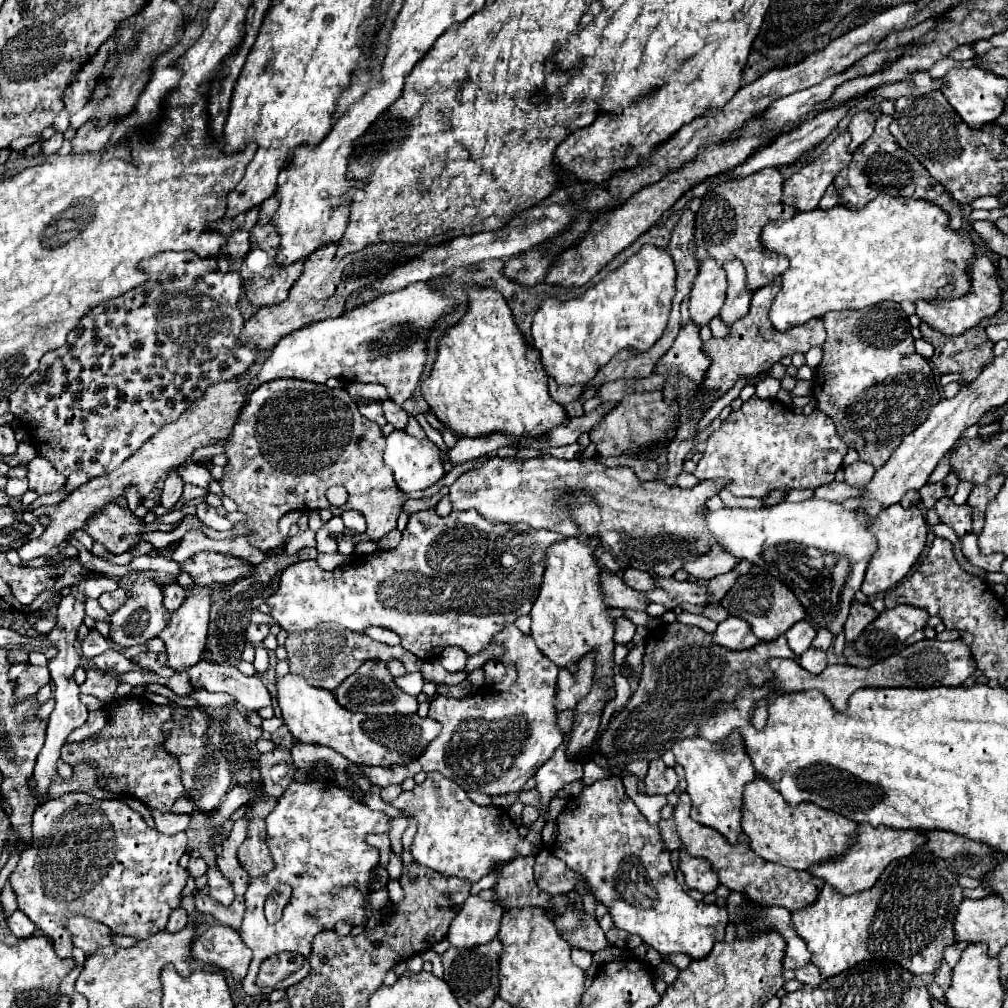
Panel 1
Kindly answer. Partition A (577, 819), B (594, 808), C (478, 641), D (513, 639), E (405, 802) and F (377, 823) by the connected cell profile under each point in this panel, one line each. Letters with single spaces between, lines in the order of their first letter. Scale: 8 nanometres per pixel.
A B
C
D
E
F

